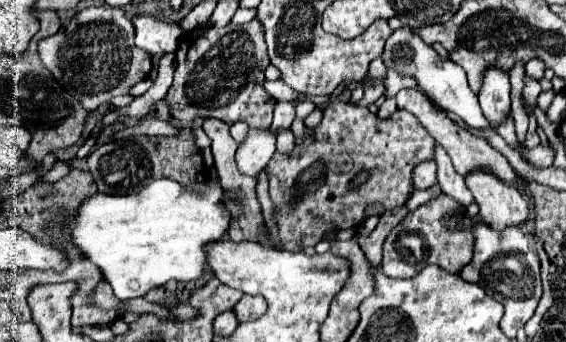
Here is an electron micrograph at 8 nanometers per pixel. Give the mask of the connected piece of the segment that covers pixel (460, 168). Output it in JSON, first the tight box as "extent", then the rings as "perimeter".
{"extent":[397,89,519,185],"perimeter":[[[401,89],[397,93],[397,107],[413,113],[423,123],[423,127],[429,131],[429,135],[433,135],[433,139],[445,147],[445,151],[449,153],[453,167],[459,175],[467,175],[467,173],[473,173],[473,171],[485,171],[485,173],[495,175],[497,179],[501,179],[507,185],[517,185],[519,177],[517,177],[515,169],[509,165],[509,161],[503,153],[495,151],[485,139],[481,139],[481,137],[473,135],[471,131],[453,123],[445,113],[441,113],[437,107],[433,107],[429,103],[429,99],[425,95],[421,95],[417,89]]]}

